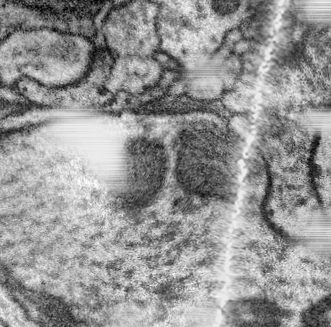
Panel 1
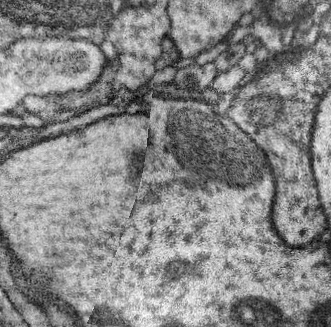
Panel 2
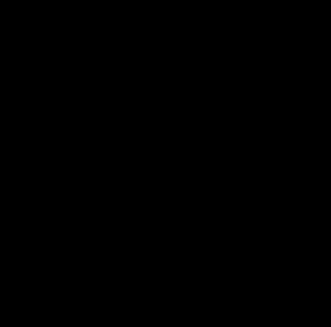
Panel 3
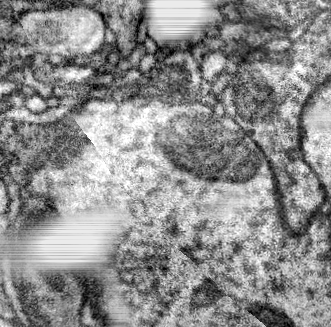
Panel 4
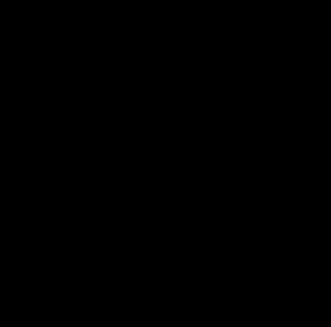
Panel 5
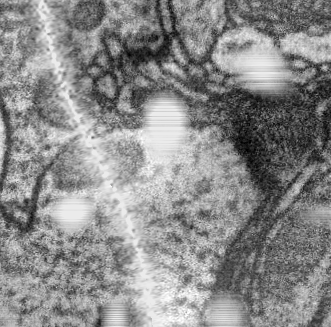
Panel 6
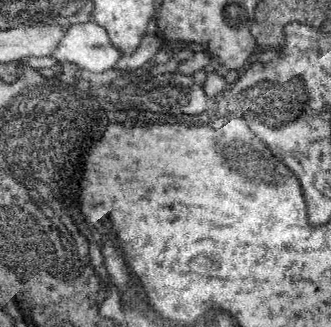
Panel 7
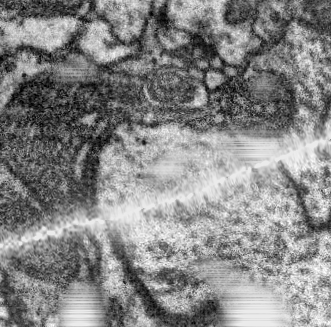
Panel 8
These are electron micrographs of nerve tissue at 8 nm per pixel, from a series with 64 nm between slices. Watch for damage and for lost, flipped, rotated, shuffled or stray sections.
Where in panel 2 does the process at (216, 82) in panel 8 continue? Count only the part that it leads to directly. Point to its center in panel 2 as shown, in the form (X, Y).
(226, 82)

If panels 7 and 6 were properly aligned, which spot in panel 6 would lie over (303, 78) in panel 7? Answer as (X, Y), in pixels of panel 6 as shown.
(36, 76)

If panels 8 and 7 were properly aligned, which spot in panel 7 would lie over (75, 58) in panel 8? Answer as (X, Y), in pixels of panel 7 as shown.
(73, 63)

